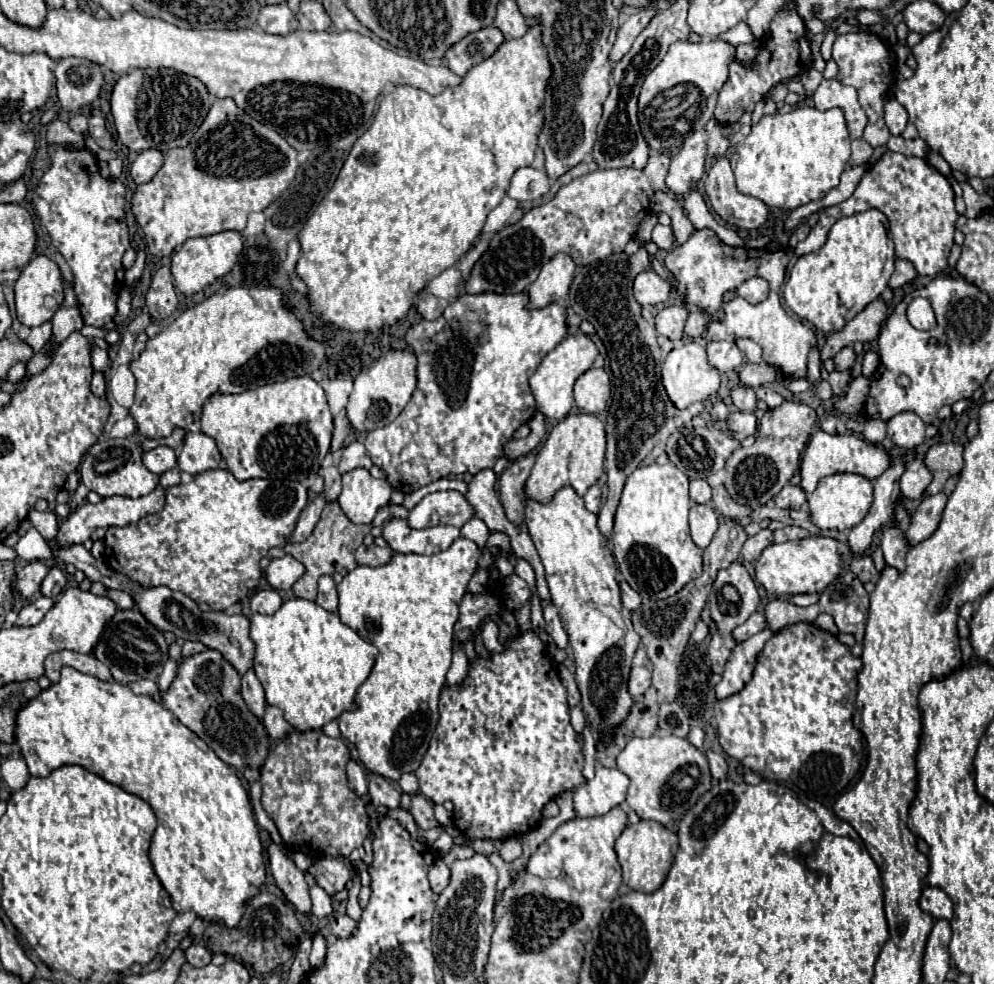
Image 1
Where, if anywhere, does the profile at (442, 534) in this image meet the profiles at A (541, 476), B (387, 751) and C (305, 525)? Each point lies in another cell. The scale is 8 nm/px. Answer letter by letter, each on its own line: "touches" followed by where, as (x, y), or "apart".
A: apart
B: touches (427, 554)
C: apart

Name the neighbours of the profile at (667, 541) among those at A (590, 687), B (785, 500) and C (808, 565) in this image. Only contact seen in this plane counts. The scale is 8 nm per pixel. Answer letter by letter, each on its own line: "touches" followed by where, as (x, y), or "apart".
A: touches (612, 553)
B: apart
C: apart

